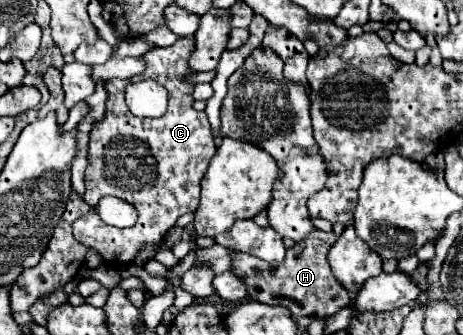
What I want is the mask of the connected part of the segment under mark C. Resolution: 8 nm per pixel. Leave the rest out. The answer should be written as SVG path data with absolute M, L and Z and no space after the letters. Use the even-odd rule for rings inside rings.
M178 38L172 46L168 48L154 48L150 52L146 52L142 58L146 60L146 72L134 76L134 80L146 80L152 78L156 82L160 82L166 90L168 90L168 110L162 118L136 118L126 102L124 102L124 88L130 80L110 80L104 84L106 92L108 92L108 100L106 100L106 118L96 124L96 128L90 134L90 150L88 150L88 168L86 168L86 194L84 200L86 204L92 206L92 210L86 216L80 216L72 228L74 228L74 238L78 238L78 242L94 248L108 266L112 268L122 268L126 264L130 264L136 254L146 248L146 246L158 246L162 242L162 238L166 236L166 232L176 224L176 220L186 214L186 212L194 212L198 208L198 200L200 200L200 180L212 160L212 156L216 154L216 138L212 136L212 128L210 122L206 118L206 112L198 112L192 108L192 84L188 84L184 80L184 76L190 72L188 68L188 58L194 50L194 40L192 38ZM102 196L116 196L128 204L132 204L138 210L138 222L130 228L116 228L116 226L108 226L100 220L98 212L94 210L94 206L98 204L98 200Z

